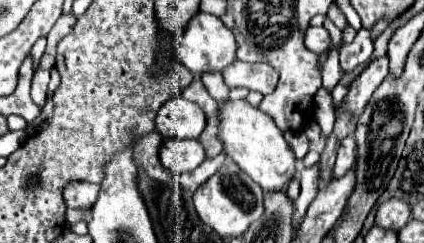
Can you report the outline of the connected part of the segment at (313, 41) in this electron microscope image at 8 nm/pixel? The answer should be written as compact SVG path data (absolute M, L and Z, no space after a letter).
M310 26L306 30L306 40L304 42L306 42L306 48L316 52L316 54L322 54L332 46L330 32L324 26Z

